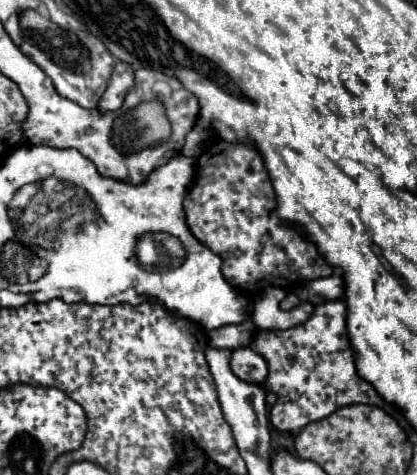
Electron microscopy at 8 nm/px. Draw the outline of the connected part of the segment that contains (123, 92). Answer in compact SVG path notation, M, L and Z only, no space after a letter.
M117 60L115 68L113 68L113 74L111 74L111 80L109 80L109 86L107 86L105 94L101 96L101 100L97 104L97 110L101 114L117 110L123 104L125 96L131 92L133 86L135 86L135 70L133 70L133 66L127 64L127 62Z

